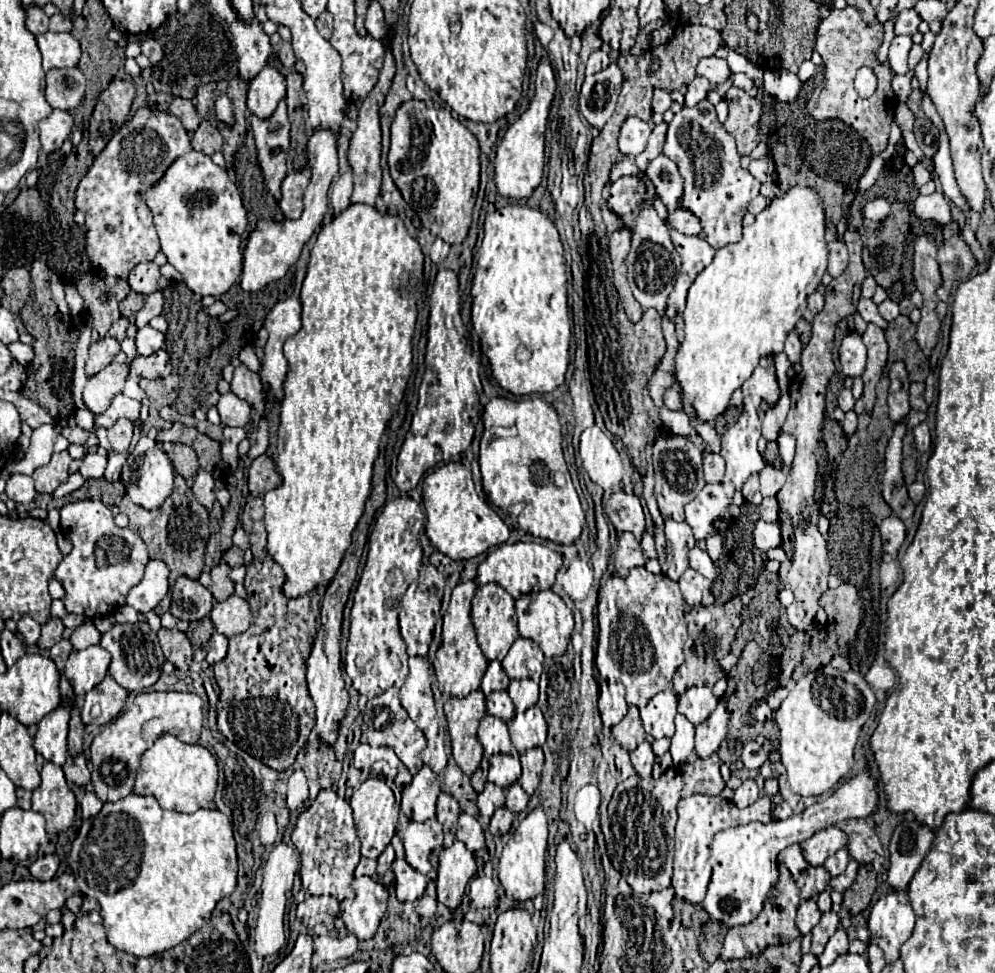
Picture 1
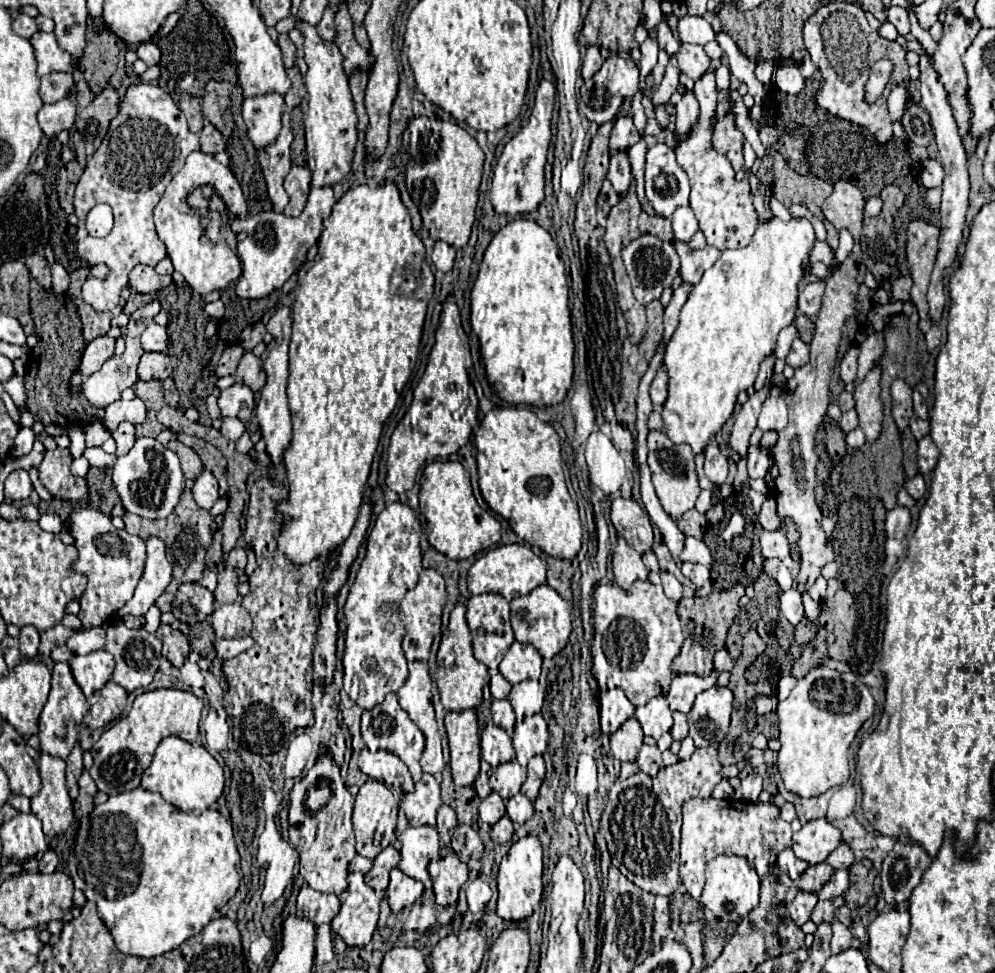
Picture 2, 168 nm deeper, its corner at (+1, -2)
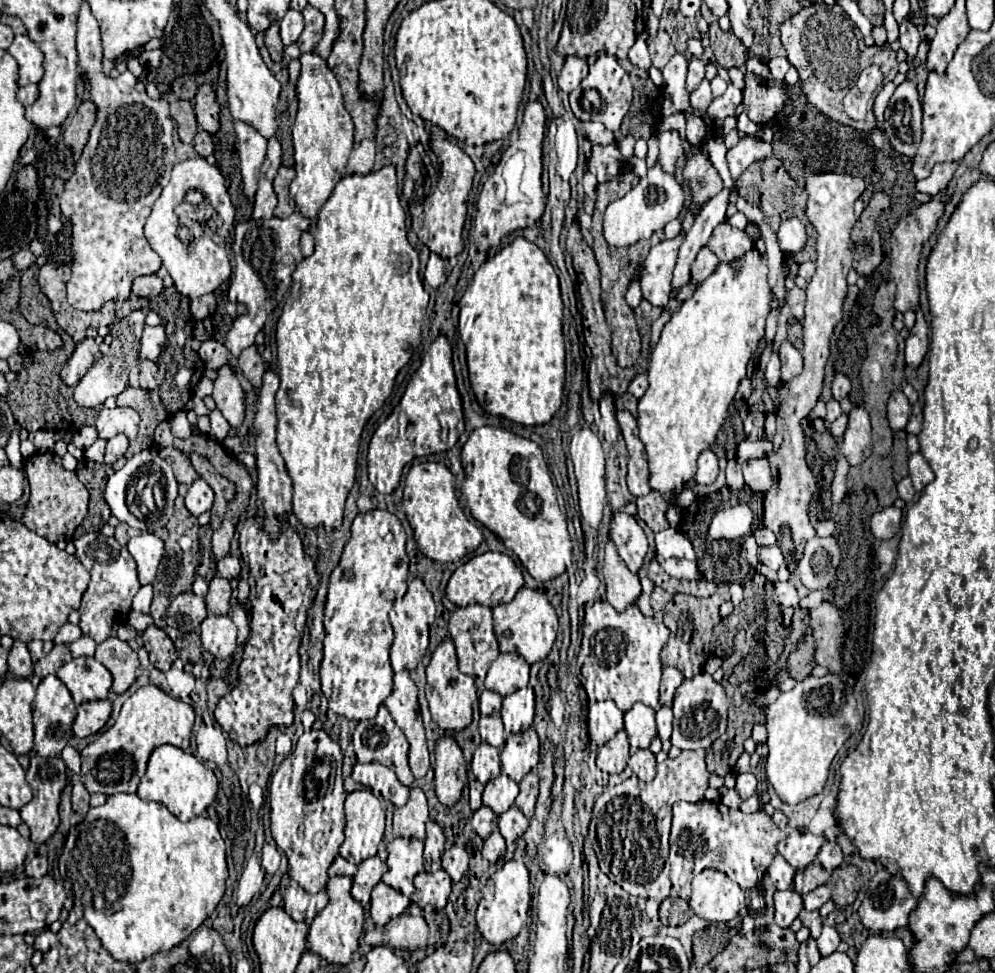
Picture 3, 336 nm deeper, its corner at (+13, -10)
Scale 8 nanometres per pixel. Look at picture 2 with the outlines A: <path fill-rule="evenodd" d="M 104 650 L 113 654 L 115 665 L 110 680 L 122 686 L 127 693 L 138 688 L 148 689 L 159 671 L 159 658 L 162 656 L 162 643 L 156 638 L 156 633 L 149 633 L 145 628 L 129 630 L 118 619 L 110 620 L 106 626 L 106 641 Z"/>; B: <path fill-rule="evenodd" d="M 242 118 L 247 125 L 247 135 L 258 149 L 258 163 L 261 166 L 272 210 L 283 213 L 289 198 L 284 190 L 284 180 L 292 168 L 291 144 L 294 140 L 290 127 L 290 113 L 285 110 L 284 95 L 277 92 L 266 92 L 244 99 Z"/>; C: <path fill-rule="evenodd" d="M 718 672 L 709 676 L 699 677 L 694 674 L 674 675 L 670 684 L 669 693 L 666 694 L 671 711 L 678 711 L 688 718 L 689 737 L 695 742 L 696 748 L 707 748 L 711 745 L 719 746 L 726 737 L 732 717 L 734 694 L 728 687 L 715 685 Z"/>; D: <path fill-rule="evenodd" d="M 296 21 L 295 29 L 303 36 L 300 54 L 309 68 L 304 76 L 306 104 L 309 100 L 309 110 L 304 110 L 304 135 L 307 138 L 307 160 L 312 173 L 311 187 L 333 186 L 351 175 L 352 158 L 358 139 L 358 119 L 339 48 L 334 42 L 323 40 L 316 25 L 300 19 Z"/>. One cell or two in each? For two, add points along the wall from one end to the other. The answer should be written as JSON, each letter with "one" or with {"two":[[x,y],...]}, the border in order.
{"A":"one","B":{"two":[[284,109],[281,112],[281,127],[276,137],[272,142],[258,149]]},"C":{"two":[[714,685],[702,691],[695,698],[691,709],[686,715]]},"D":"one"}

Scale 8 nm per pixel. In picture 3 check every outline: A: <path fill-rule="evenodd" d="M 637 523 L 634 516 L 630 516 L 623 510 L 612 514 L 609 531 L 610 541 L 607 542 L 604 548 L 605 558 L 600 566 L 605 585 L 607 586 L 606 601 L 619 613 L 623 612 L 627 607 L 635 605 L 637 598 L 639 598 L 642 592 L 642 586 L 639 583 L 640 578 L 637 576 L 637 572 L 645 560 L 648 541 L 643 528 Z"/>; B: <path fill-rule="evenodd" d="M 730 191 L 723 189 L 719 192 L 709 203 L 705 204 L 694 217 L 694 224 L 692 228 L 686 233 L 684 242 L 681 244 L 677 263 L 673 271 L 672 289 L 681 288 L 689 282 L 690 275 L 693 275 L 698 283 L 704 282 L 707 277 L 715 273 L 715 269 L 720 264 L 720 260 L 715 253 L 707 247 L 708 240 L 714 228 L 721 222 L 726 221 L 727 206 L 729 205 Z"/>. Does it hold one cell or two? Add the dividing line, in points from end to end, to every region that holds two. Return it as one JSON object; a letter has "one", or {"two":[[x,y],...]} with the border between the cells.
{"A":{"two":[[610,541],[614,544],[616,552],[624,561],[626,567],[637,574]]},"B":{"two":[[706,245],[696,254],[690,265],[689,271],[692,274]]}}

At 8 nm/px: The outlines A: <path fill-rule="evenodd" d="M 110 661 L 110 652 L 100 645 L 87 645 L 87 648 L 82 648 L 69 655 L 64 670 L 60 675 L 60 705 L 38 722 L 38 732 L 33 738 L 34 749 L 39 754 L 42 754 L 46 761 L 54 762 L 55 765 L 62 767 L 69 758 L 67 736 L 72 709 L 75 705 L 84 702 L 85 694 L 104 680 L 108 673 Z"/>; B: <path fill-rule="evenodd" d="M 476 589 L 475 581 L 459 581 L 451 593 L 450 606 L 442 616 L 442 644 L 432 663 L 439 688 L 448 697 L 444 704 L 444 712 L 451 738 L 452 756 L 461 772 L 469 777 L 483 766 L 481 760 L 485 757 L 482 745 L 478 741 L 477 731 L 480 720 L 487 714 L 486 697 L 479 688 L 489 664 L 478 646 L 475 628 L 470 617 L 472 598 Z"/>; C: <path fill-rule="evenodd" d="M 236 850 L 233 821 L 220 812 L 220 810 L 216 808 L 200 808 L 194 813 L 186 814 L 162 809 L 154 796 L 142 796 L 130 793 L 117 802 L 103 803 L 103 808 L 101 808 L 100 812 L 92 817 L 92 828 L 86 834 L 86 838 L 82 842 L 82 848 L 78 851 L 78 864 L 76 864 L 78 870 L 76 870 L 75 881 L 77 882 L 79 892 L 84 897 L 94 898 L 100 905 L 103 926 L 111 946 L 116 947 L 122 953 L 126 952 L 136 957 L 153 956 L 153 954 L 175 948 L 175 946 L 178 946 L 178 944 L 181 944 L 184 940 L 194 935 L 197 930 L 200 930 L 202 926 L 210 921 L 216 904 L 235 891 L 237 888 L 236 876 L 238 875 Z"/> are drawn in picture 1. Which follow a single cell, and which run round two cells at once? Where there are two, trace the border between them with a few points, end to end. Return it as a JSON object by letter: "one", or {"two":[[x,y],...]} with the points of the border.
{"A":{"two":[[62,672],[70,682],[78,703]]},"B":{"two":[[479,689],[475,689],[463,697],[450,696],[448,698]]},"C":"one"}

